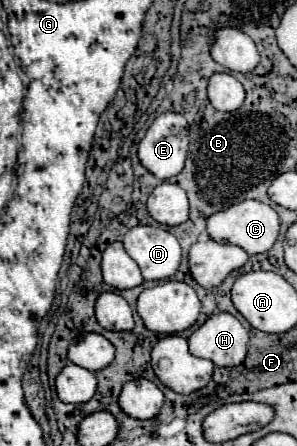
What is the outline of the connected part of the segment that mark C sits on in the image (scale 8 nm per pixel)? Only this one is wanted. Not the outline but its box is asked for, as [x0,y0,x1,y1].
[208,200,280,254]

